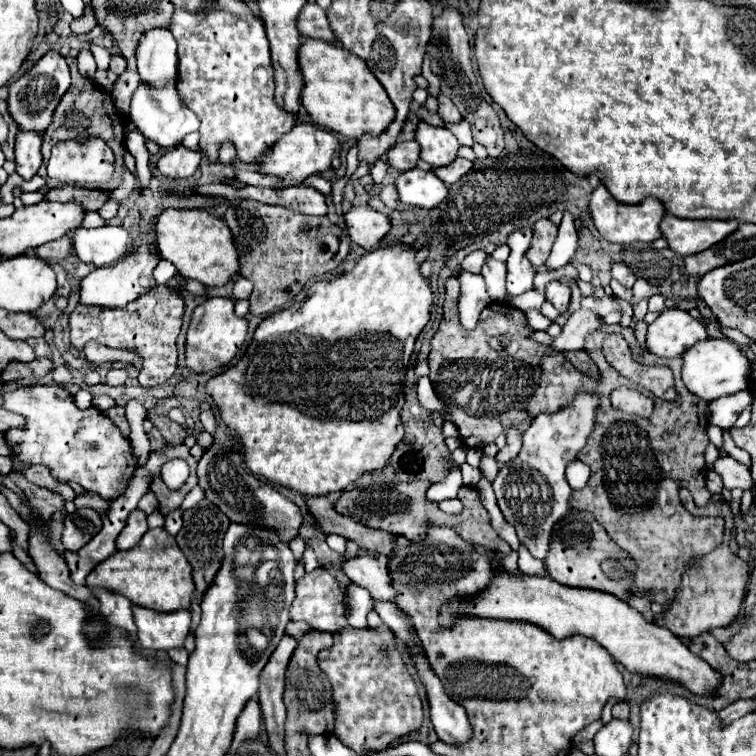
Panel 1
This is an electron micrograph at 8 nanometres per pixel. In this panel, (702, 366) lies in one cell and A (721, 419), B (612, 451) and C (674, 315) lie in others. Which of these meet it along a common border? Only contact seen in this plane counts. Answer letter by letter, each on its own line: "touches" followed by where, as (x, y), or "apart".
A: touches (727, 395)
B: touches (692, 392)
C: touches (694, 344)

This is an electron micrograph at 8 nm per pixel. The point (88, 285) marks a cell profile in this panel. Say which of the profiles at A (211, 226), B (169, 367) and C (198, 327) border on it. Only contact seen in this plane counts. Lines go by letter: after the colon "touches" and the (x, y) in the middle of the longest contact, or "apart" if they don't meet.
A: touches (155, 242)
B: touches (118, 306)
C: apart

